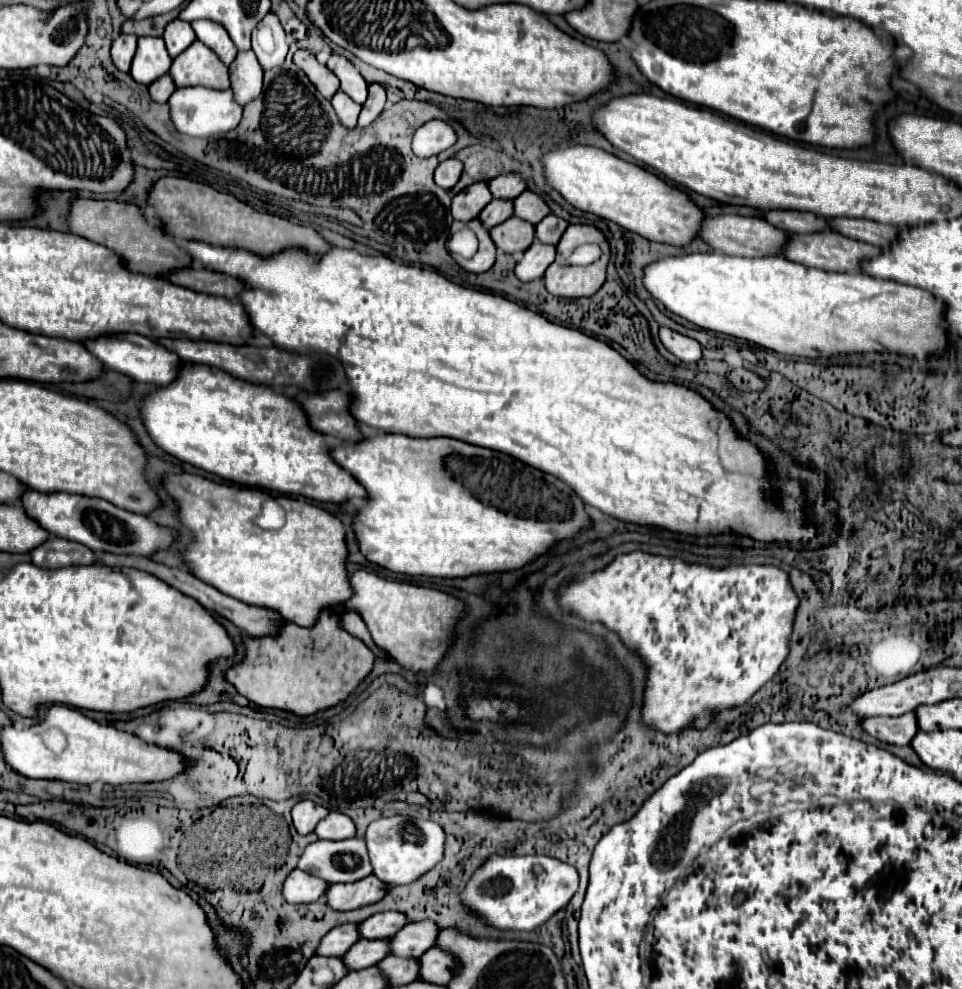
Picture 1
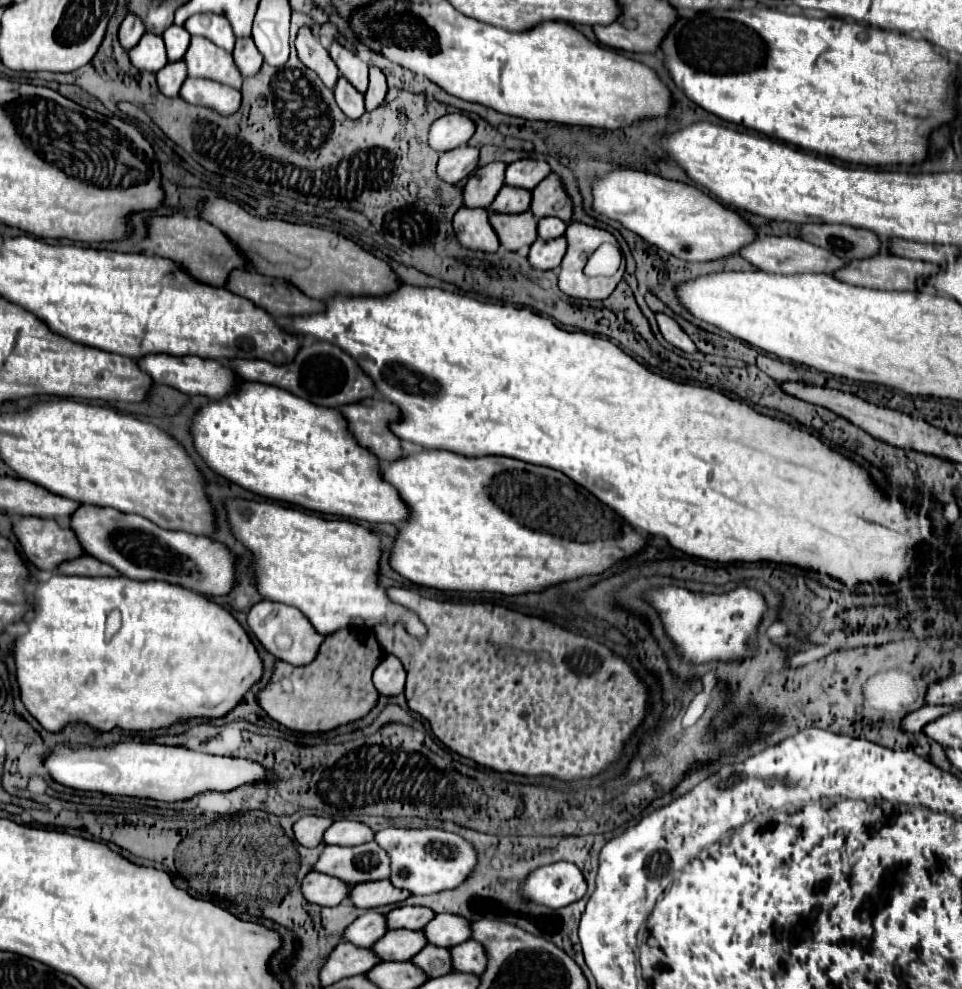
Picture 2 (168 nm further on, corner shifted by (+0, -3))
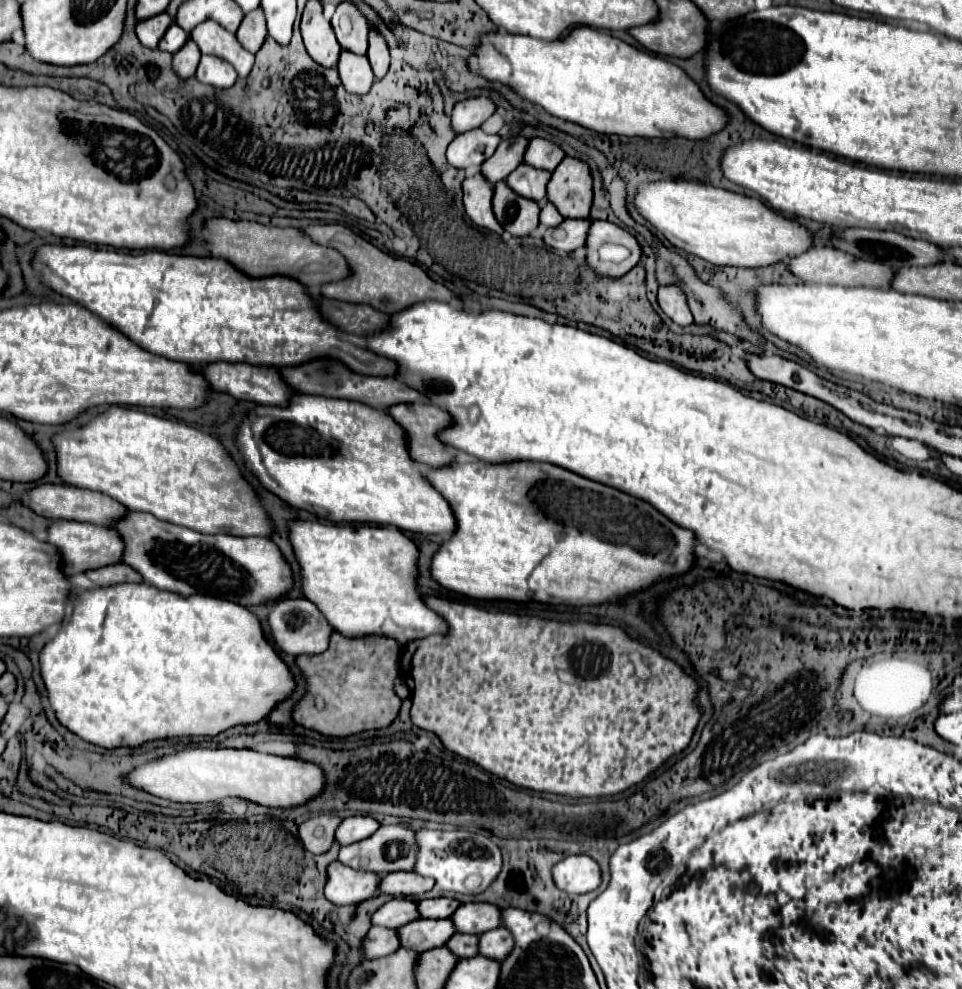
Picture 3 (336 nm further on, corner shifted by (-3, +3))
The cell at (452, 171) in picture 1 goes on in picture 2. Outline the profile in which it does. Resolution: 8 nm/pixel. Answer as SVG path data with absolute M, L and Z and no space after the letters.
M462 145L442 153L438 161L438 175L448 183L458 183L466 179L478 167L478 153L480 149L470 145Z

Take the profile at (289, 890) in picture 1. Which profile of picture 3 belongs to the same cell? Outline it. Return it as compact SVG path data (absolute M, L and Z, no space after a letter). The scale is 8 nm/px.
M333 861L327 867L327 883L325 883L325 897L335 905L353 905L361 903L377 893L379 875L355 871L351 867Z

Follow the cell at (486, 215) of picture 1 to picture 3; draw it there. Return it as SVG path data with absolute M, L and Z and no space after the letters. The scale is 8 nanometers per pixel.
M521 165L517 167L507 179L505 183L521 197L525 199L533 199L533 201L541 201L545 199L545 185L551 179L551 173L529 167L529 165Z

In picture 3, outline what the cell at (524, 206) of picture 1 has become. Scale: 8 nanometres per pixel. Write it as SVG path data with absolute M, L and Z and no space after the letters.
M565 157L547 183L547 199L563 217L587 219L593 199L589 167L579 159Z

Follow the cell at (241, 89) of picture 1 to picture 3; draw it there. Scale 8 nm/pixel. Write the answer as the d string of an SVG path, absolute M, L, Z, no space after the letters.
M261 9L257 11L251 11L249 15L243 17L239 29L237 29L237 39L239 43L251 51L251 53L257 53L263 43L265 43L265 37L267 37L267 31L265 31L265 17L261 15Z

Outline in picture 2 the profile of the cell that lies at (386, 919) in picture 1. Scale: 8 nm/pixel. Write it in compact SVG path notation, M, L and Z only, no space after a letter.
M398 907L392 909L388 917L388 929L424 929L434 919L434 911L426 907Z

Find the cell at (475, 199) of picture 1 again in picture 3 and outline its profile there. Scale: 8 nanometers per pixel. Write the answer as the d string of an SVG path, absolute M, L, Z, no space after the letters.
M515 137L515 139L501 141L497 151L481 165L481 175L491 185L503 181L511 171L515 171L521 165L527 143L529 141L525 137Z

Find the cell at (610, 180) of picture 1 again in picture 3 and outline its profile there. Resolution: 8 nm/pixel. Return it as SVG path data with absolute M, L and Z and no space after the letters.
M647 181L643 183L637 193L635 193L635 199L633 199L633 205L637 209L637 213L641 217L645 217L657 231L663 233L663 237L677 249L683 249L685 253L691 253L691 255L697 255L713 265L735 265L735 267L767 267L767 265L773 265L773 263L779 263L785 259L785 255L797 255L797 251L805 251L805 247L811 247L811 233L807 229L803 229L799 223L795 221L789 221L785 219L783 215L771 211L769 207L765 207L759 199L753 199L753 197L745 197L745 195L739 195L739 193L731 193L731 191L725 191L725 189L719 189L719 187L713 187L713 185L703 185L703 183L697 183L697 181Z

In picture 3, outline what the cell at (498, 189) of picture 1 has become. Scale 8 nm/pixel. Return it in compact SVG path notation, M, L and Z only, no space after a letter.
M531 139L529 147L525 151L523 163L551 173L551 171L555 171L555 167L561 163L563 157L565 157L565 153L555 143L547 141L547 139Z

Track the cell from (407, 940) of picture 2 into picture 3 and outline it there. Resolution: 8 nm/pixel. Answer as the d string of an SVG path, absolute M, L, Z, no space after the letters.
M415 919L397 929L401 947L413 951L441 947L453 933L453 923L449 919Z

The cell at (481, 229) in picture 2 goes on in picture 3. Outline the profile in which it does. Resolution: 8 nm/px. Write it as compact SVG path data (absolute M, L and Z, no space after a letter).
M477 173L475 177L463 181L463 205L465 205L465 213L469 215L469 219L475 225L501 235L503 229L493 215L491 197L493 197L493 187L485 183L483 175Z

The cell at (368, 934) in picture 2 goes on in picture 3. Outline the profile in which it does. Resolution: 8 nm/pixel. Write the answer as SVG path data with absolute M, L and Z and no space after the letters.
M391 899L373 913L371 923L379 925L379 927L387 927L387 929L397 929L397 927L401 927L401 925L413 921L413 919L419 919L417 907L415 907L413 901Z

